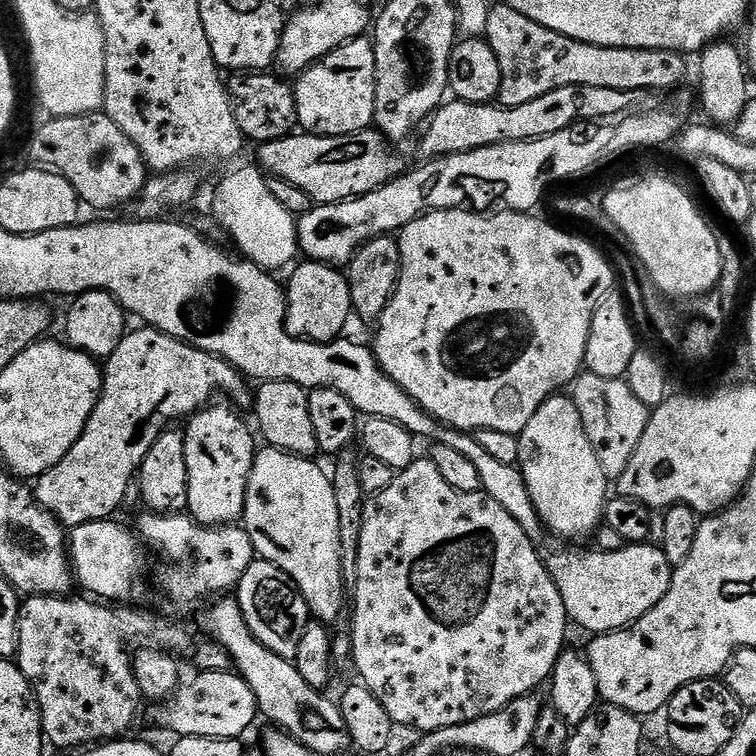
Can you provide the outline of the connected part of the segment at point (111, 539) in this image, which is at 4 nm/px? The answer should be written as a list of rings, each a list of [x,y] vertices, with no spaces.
[[[115,519],[95,520],[86,522],[82,526],[71,529],[70,550],[72,553],[73,571],[76,573],[77,583],[84,586],[85,590],[93,597],[104,602],[132,602],[144,592],[144,575],[148,572],[148,562],[144,554],[145,547],[135,531],[123,528],[120,524],[115,524]]]

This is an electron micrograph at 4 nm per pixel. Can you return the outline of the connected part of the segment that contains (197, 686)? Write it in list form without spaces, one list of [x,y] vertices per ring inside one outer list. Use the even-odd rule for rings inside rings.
[[[235,671],[200,672],[192,681],[181,683],[175,693],[159,705],[156,720],[164,728],[176,732],[177,737],[201,736],[202,738],[243,737],[244,731],[258,720],[254,690]]]

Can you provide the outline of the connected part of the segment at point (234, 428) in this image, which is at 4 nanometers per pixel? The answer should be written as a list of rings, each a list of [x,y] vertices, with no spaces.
[[[219,402],[200,409],[187,424],[188,428],[183,429],[188,479],[187,515],[209,526],[235,525],[244,515],[248,479],[258,451],[257,437],[254,432],[252,437],[247,422],[230,405]]]

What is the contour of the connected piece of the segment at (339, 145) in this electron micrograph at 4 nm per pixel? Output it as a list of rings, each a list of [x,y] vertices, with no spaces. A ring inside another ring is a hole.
[[[365,130],[345,136],[293,134],[259,145],[260,161],[258,164],[269,177],[282,182],[290,182],[290,186],[298,186],[298,190],[304,191],[312,200],[313,205],[337,204],[343,200],[352,200],[355,196],[370,194],[382,185],[395,180],[396,177],[405,175],[404,160],[392,148],[395,147],[375,130]]]

